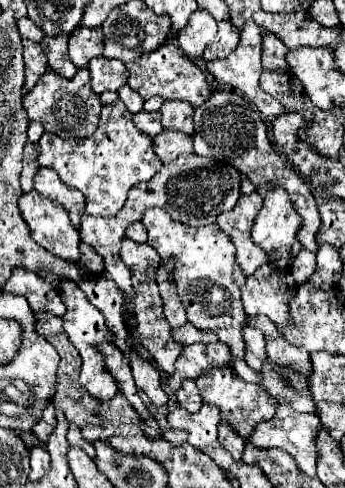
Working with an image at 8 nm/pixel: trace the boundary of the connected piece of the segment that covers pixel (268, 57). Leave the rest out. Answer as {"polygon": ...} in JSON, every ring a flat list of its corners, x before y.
{"polygon":[[261,29,261,37,263,37,263,55,261,55,261,61,263,61,263,69,265,71,287,71,289,65,287,65,287,47,277,41,277,37,273,37,271,33,265,33,265,29]]}

